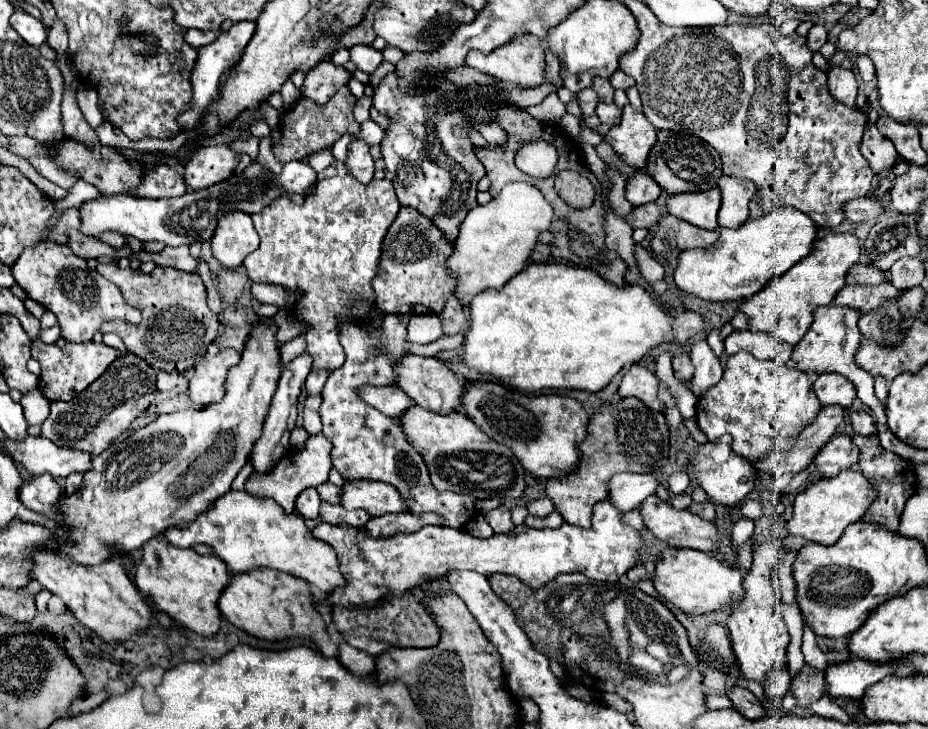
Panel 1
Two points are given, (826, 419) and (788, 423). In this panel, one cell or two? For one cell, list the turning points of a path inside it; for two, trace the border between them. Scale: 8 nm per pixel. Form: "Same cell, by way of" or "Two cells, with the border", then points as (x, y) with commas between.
Two cells, with the border (754, 463), (770, 456), (772, 453), (787, 455), (791, 452), (802, 429), (805, 429), (806, 425), (815, 420), (822, 407)

